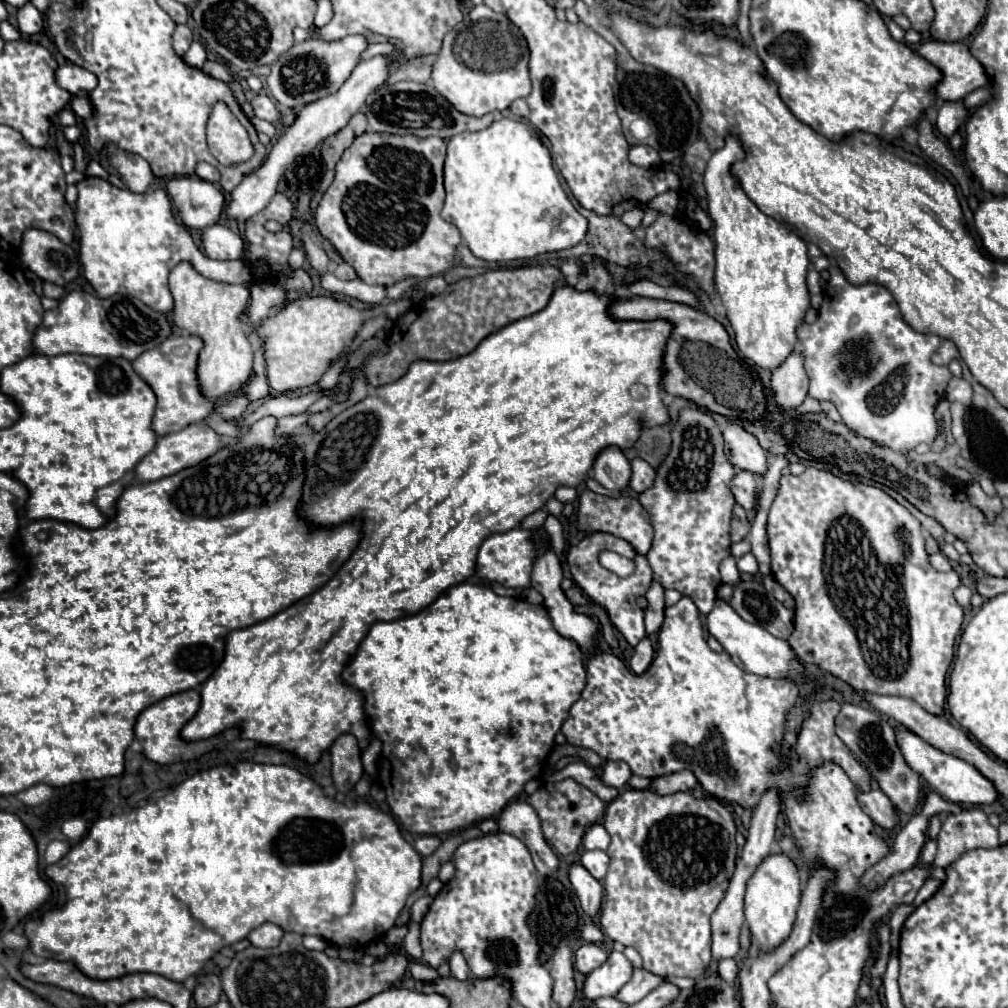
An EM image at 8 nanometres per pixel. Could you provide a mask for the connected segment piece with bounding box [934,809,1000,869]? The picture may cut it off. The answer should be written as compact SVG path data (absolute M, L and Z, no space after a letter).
M966 809L958 815L948 815L938 835L936 867L946 869L962 853L984 847L998 847L998 829L988 823L988 815L982 809Z

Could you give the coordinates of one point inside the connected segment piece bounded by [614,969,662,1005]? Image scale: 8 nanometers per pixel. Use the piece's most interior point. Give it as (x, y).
(641, 984)

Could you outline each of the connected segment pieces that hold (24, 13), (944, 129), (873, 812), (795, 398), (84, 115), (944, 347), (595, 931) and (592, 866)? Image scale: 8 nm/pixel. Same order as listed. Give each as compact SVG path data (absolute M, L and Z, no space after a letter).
M26 3L24 7L18 9L18 29L24 33L24 35L36 35L42 31L44 27L44 19L42 19L42 13L32 5L32 3Z
M948 101L942 103L938 111L938 131L944 137L952 137L952 133L968 119L968 109L964 107L962 101Z
M872 787L870 793L858 793L858 803L864 813L870 815L872 821L886 831L894 829L900 823L900 815L892 807L892 801L878 787Z
M798 349L772 371L772 389L782 409L794 409L804 401L808 393L808 375L804 371L804 355Z
M74 97L70 101L70 107L80 119L90 119L92 117L92 105L90 105L90 99L86 99L86 97Z
M942 341L942 345L940 345L940 349L932 355L932 363L936 363L936 365L948 365L952 359L956 359L958 357L958 349L956 349L956 345L952 343L952 341Z
M584 925L582 927L582 939L584 941L588 941L588 943L602 943L604 941L604 935L602 935L602 931L600 931L600 927L596 927L596 925Z
M584 851L584 855L580 857L582 867L598 881L604 879L606 871L608 871L608 855L606 851Z

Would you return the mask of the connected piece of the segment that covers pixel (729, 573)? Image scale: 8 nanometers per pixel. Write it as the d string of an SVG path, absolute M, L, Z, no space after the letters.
M730 555L726 561L720 563L720 573L722 573L722 581L736 587L740 583L740 575L736 569L736 559Z

